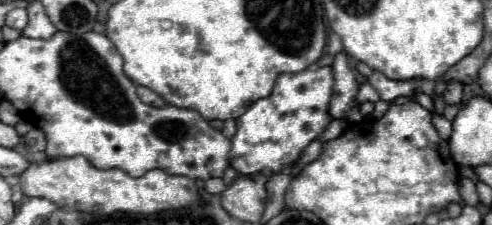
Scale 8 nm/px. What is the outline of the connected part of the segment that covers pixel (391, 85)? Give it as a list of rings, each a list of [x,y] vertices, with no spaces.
[[[373,72],[367,80],[379,92],[381,100],[385,100],[385,102],[393,102],[399,96],[411,96],[417,88],[417,84],[413,80],[389,80],[381,72]]]

